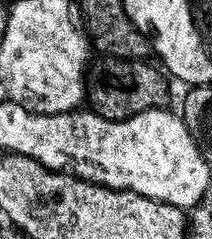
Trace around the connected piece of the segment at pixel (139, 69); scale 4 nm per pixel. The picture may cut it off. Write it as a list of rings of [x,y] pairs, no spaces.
[[[113,56],[97,61],[97,64],[95,61],[91,65],[86,76],[86,100],[91,111],[97,112],[103,120],[125,120],[142,110],[162,108],[169,103],[165,73],[155,63],[152,65],[148,60],[119,60]]]

